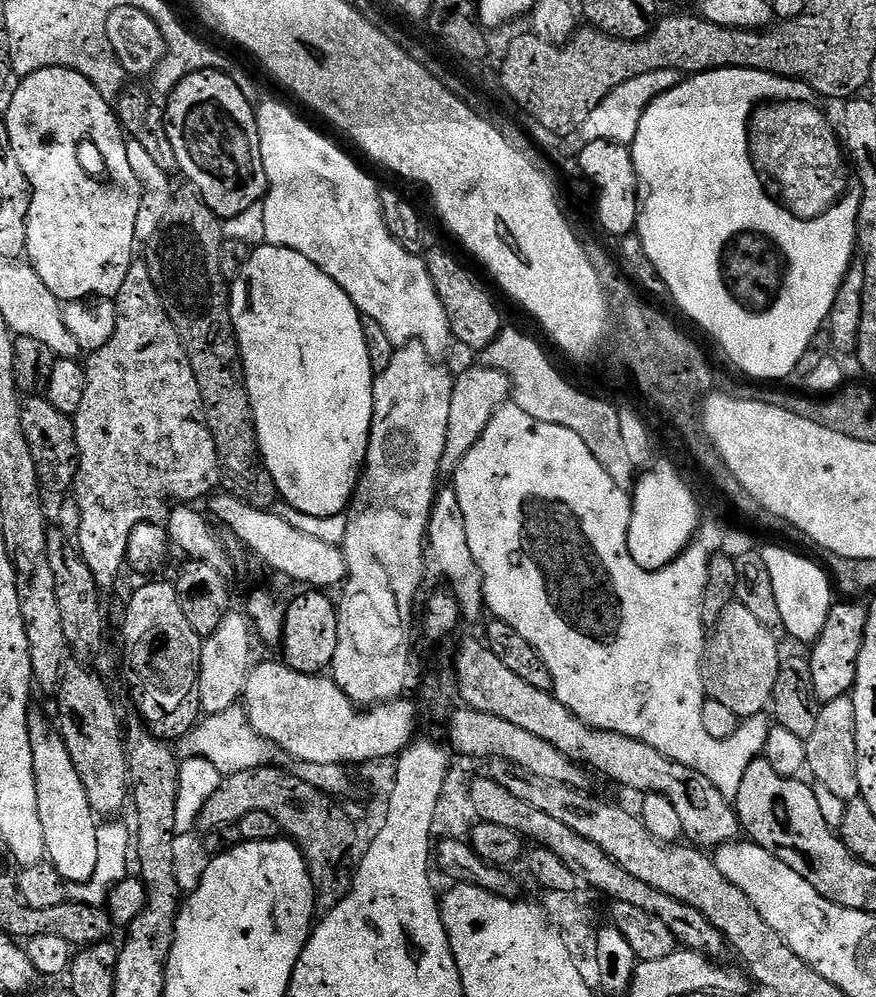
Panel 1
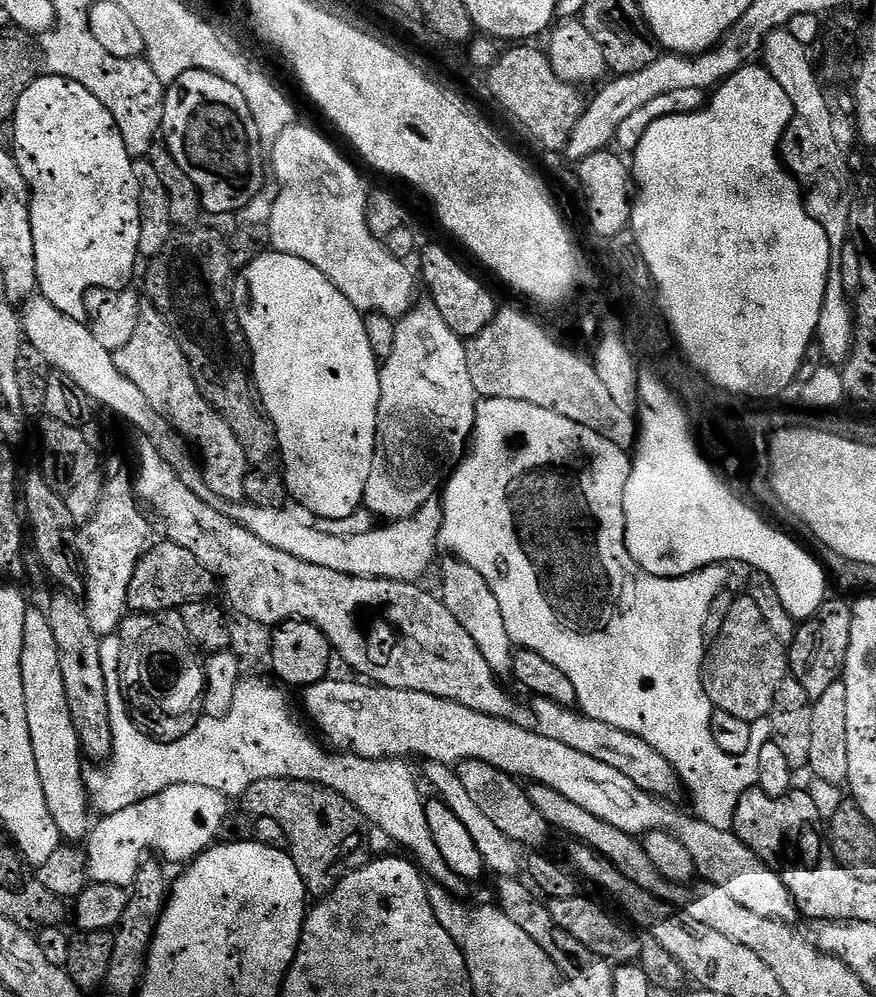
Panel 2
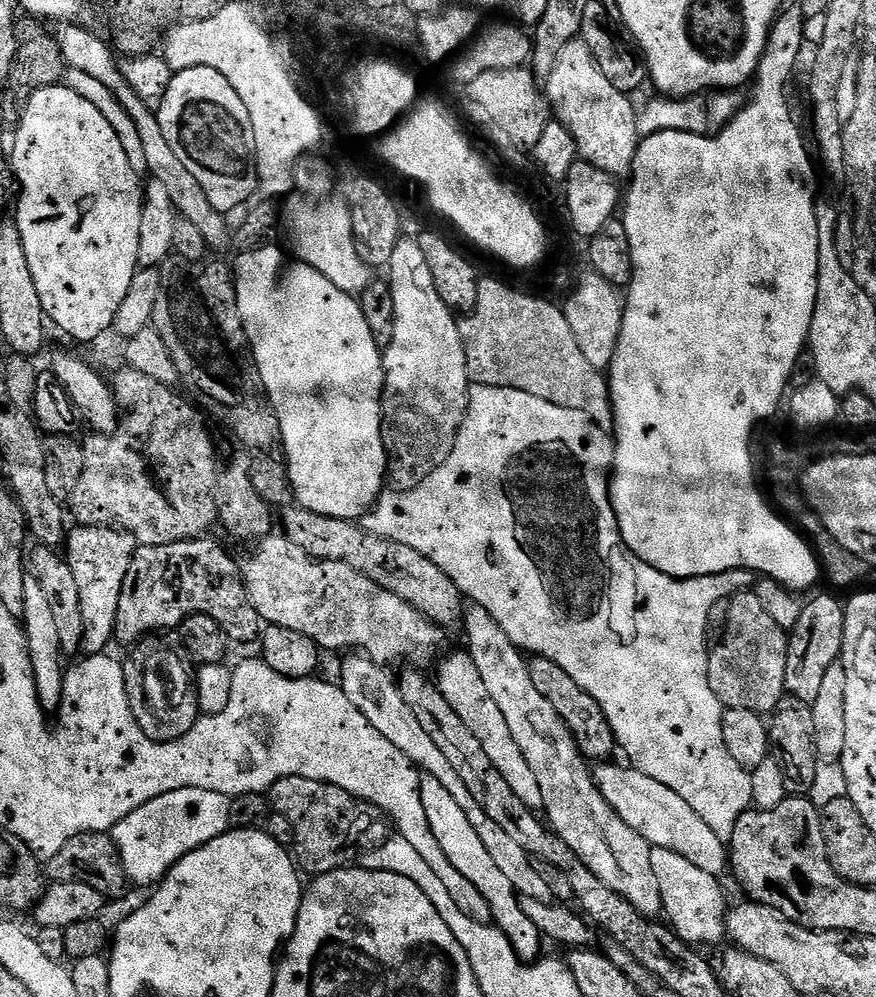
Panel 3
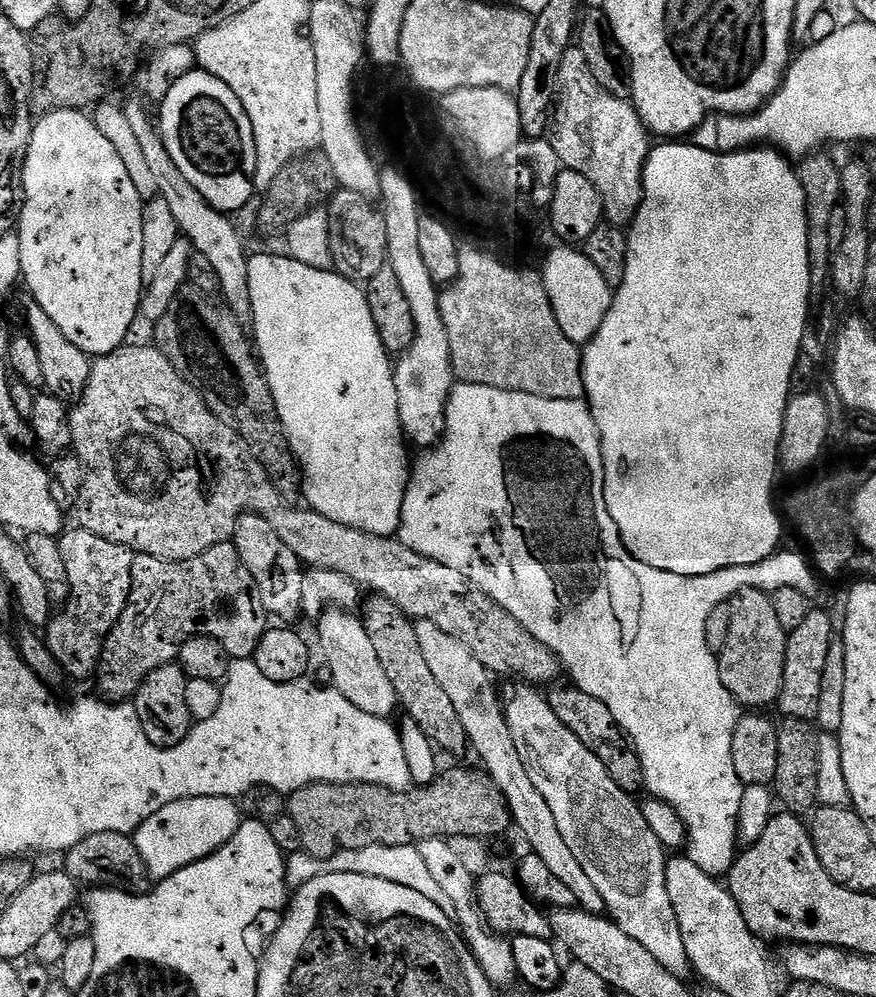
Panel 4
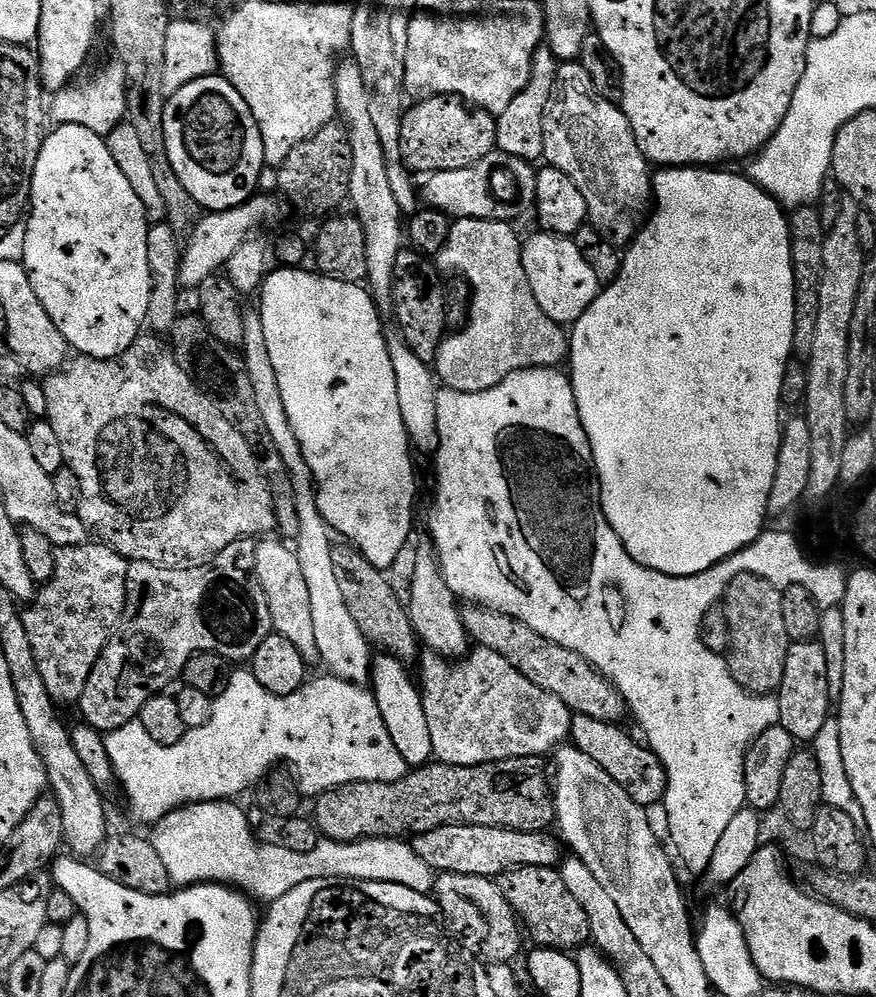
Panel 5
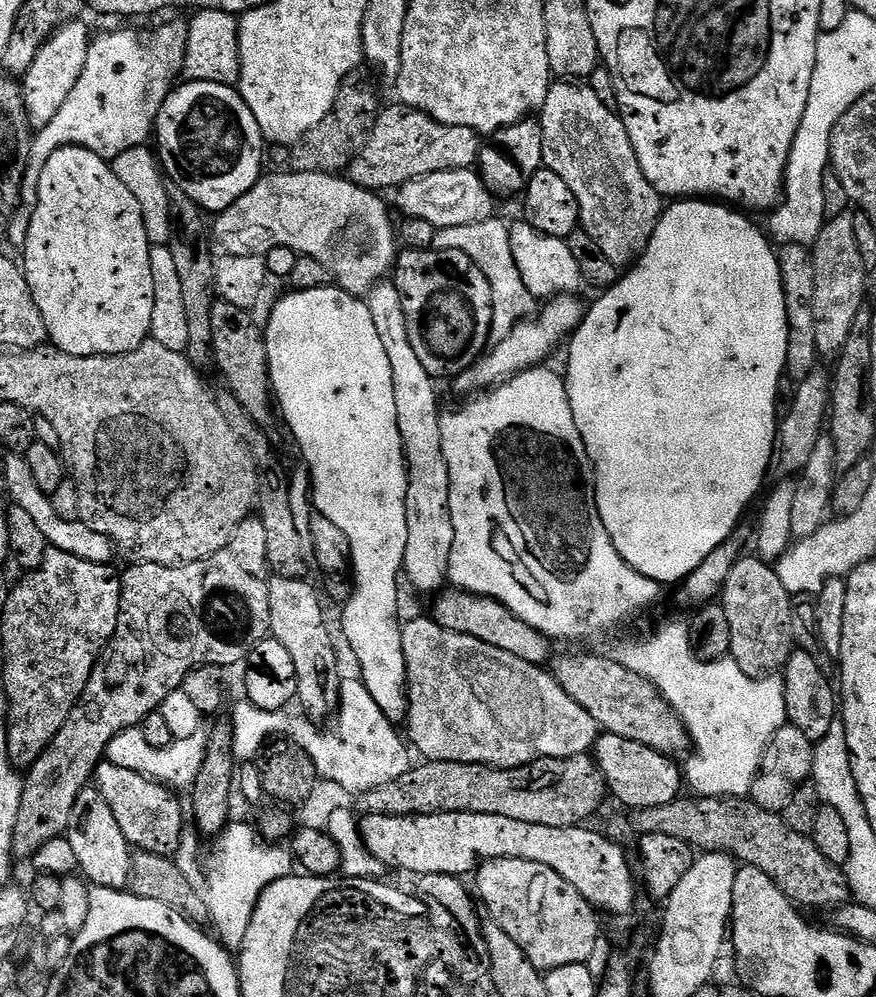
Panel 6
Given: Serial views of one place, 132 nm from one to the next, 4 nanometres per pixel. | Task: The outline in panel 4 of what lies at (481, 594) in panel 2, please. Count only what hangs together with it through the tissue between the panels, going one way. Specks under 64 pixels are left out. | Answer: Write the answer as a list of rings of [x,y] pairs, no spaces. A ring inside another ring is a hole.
[[[532,686],[512,687],[516,688],[508,688],[505,692],[503,689],[502,692],[504,717],[510,726],[510,735],[514,737],[514,746],[522,757],[522,766],[526,766],[526,774],[530,774],[530,782],[534,782],[538,794],[546,798],[566,846],[570,846],[574,858],[582,862],[582,870],[586,870],[590,882],[594,882],[598,894],[602,894],[607,915],[625,934],[630,934],[634,942],[646,946],[646,950],[650,950],[650,954],[654,954],[654,958],[658,958],[658,962],[662,962],[670,974],[687,981],[693,969],[667,889],[666,870],[670,856],[664,844],[658,842],[658,834],[650,830],[643,807],[635,804],[632,801],[635,799],[620,789],[610,774],[606,774],[606,766],[602,766],[602,762],[598,762],[598,758],[594,758],[594,754],[582,746],[580,739],[570,734],[562,722],[558,722],[558,714],[550,710],[547,695],[543,691]]]

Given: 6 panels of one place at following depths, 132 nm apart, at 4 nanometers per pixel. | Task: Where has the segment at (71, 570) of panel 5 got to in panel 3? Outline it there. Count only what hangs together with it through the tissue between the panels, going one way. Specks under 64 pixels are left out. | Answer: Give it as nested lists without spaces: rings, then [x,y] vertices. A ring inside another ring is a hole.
[[[80,526],[69,531],[66,541],[66,559],[70,570],[74,570],[74,579],[78,581],[78,598],[82,606],[82,622],[84,623],[84,638],[82,648],[88,654],[100,654],[105,651],[108,643],[113,643],[116,631],[116,615],[118,602],[122,598],[122,586],[126,582],[126,574],[132,565],[132,556],[138,547],[138,541],[128,533],[114,528],[99,526]]]

